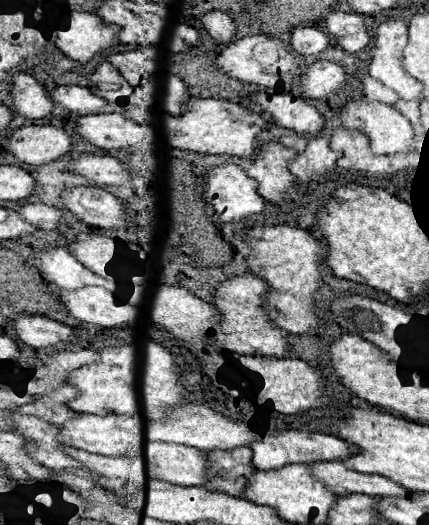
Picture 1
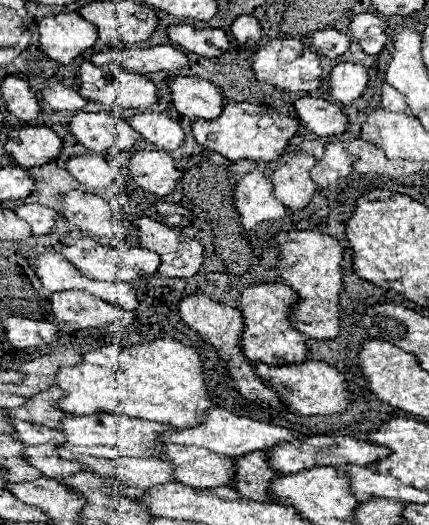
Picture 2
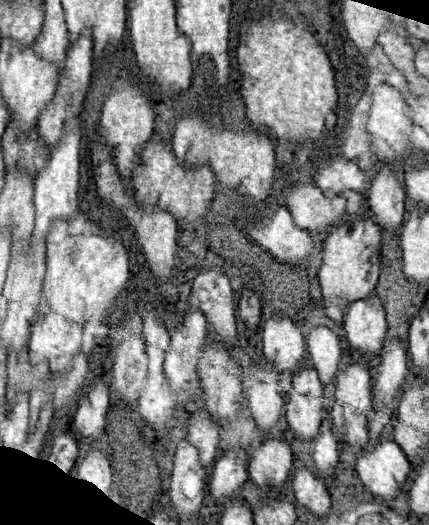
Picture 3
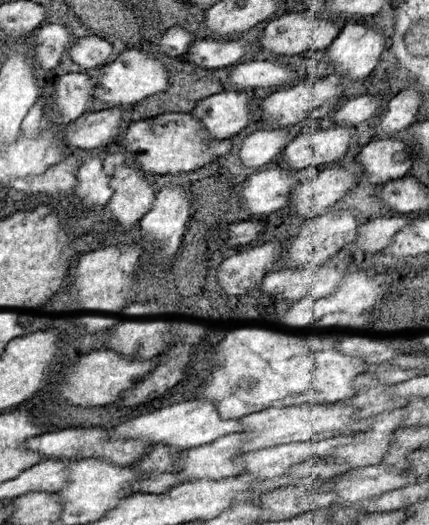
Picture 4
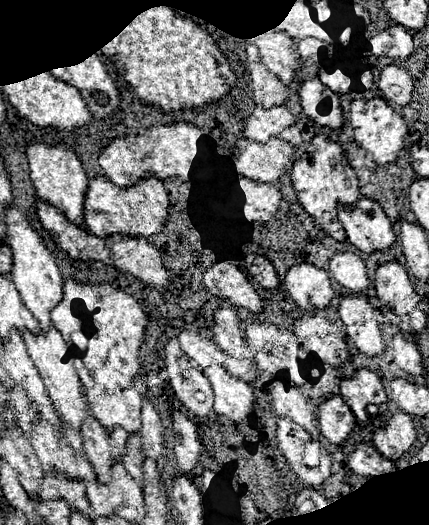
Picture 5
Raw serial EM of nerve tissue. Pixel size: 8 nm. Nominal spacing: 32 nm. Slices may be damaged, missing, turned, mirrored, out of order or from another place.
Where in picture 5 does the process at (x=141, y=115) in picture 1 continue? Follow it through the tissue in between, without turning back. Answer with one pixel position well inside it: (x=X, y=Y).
(x=346, y=269)

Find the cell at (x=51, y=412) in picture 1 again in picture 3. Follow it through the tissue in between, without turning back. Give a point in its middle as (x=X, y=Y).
(x=22, y=375)

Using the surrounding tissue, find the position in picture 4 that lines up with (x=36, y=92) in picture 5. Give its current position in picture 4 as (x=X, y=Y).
(x=4, y=380)

